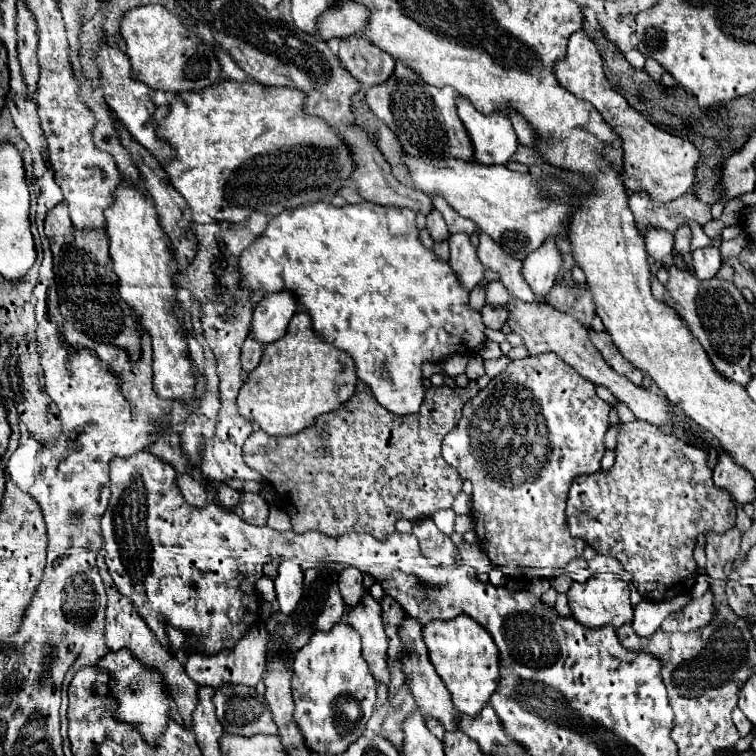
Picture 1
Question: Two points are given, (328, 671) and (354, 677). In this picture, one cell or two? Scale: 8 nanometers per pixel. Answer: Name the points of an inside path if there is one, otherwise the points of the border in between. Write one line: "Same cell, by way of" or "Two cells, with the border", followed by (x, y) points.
Same cell, by way of (341, 666)

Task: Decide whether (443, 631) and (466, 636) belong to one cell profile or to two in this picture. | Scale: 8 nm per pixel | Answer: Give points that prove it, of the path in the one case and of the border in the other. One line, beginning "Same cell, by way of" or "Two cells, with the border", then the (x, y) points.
Same cell, by way of (444, 631), (453, 642)

